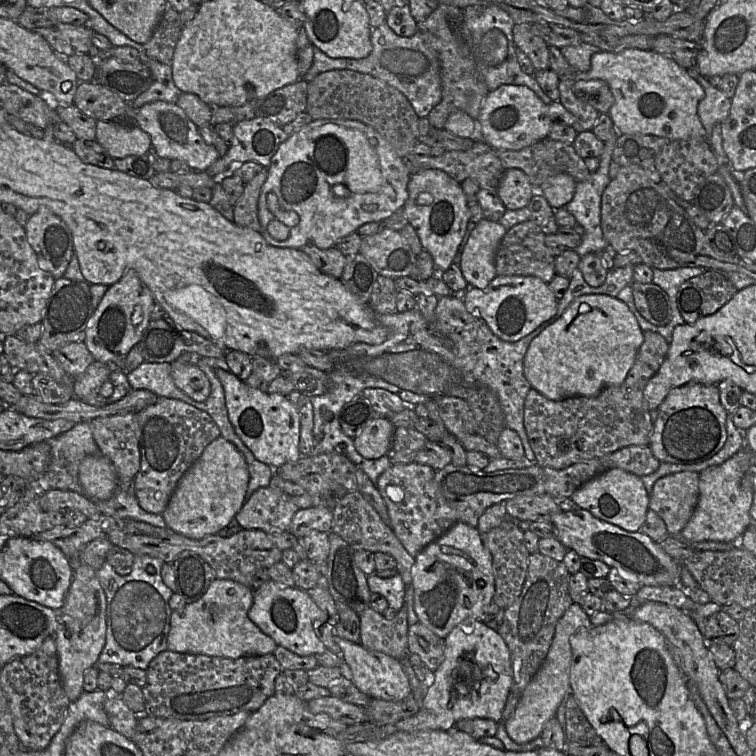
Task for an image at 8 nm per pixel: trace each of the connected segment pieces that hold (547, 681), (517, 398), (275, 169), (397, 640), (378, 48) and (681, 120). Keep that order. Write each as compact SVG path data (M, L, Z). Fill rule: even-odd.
M577 603L571 604L557 622L555 634L544 662L525 688L513 715L506 722L500 722L514 742L523 744L539 737L545 723L555 717L559 704L571 692L572 651L570 637L579 630L592 626L590 616Z
M455 296L438 297L432 323L428 323L417 308L377 315L376 320L389 331L389 337L381 344L354 343L343 349L327 351L332 362L332 370L328 373L328 390L323 395L310 398L314 409L315 440L311 456L334 451L345 453L376 485L379 476L392 465L391 460L387 455L366 459L357 451L354 438L343 432L339 422L339 415L346 403L359 397L366 388L388 390L404 402L415 405L446 396L466 400L471 388L483 385L497 396L507 427L514 430L522 441L525 458L536 463L523 421L525 399L532 388L525 377L523 362L529 344L548 326L548 321L520 340L507 342L493 334L488 325L470 313L462 299ZM323 408L334 415L328 423L322 416Z
M345 119L313 120L290 135L280 144L267 172L268 176L261 188L258 200L261 236L271 246L292 249L301 249L305 245L314 245L321 249L335 247L341 238L355 233L361 225L369 222L382 222L394 212L402 210L408 199L408 182L411 175L405 159L396 153L391 144L378 131L363 122ZM338 184L345 185L354 194L348 197L335 195L334 186ZM269 194L277 197L280 209L294 212L298 216L298 223L291 227L290 235L286 240L276 240L267 230L268 224L276 219L268 208Z
M407 605L389 620L372 608L365 608L359 615L361 642L368 650L389 655L400 662L408 656Z
M384 22L371 29L372 52L365 58L331 58L313 46L313 63L306 74L300 78L310 82L323 72L331 70L352 70L371 75L399 90L410 102L419 118L427 118L430 111L442 99L440 63L437 56L424 41L422 32L411 37L397 35Z
M599 50L591 58L590 69L575 75L575 82L581 79L599 79L608 84L613 95L608 115L620 134L646 134L669 139L707 138L698 115L698 104L705 96L704 88L685 68L653 50Z

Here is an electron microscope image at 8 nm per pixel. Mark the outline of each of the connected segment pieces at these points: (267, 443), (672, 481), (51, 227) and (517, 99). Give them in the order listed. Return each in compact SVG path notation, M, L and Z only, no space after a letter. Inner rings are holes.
M216 369L216 376L224 389L229 420L256 459L279 468L302 457L299 449L300 415L288 397L252 388L227 370Z
M682 471L658 479L649 494L649 510L663 519L668 533L680 534L699 498L699 474Z
M40 207L29 215L24 229L40 267L55 279L64 277L74 255L72 235L66 223L49 208Z
M501 85L490 91L484 100L478 118L478 131L494 150L521 150L548 137L553 121L549 116L549 106L529 87L525 85Z

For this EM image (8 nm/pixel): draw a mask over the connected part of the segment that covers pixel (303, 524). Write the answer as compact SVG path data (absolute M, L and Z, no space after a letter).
M312 506L298 509L291 523L290 531L298 538L303 538L309 532L331 532L333 512L326 507Z

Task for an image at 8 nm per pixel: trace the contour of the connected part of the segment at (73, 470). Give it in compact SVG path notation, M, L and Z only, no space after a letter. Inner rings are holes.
M89 422L76 423L70 430L46 440L51 447L52 461L47 471L31 486L41 491L69 490L85 497L79 481L79 465L89 455L100 455Z

